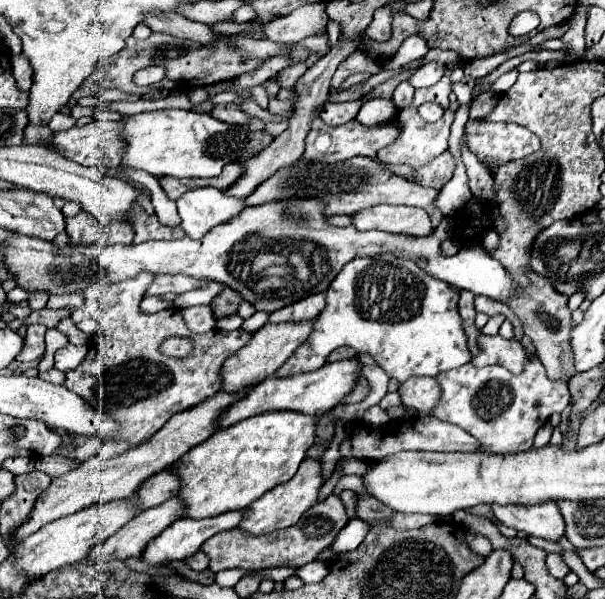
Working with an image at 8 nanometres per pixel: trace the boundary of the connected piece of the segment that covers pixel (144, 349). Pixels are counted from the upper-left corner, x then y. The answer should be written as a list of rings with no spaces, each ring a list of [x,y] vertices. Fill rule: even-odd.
[[[142,272],[134,279],[124,279],[122,283],[112,283],[110,287],[102,287],[102,283],[98,283],[86,289],[86,305],[90,305],[90,313],[98,319],[100,333],[86,359],[76,369],[66,373],[66,387],[70,391],[90,401],[98,411],[114,415],[122,423],[118,439],[128,441],[130,447],[148,441],[174,413],[194,407],[214,395],[222,383],[220,375],[224,361],[252,337],[252,333],[242,329],[232,331],[232,335],[222,331],[202,335],[190,333],[182,319],[182,311],[174,307],[154,315],[142,313],[138,305],[154,277],[151,273]],[[170,335],[192,337],[196,343],[194,353],[180,361],[164,357],[158,351],[158,345]]]

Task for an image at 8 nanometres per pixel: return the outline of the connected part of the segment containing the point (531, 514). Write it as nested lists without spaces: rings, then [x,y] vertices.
[[[554,501],[542,505],[492,505],[496,519],[516,531],[558,543],[564,537],[564,519]]]

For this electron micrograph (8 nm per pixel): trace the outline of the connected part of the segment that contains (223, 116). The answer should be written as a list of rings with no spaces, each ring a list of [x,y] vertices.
[[[216,105],[210,111],[210,115],[224,123],[232,123],[232,125],[248,125],[250,121],[250,115],[244,113],[238,105]]]

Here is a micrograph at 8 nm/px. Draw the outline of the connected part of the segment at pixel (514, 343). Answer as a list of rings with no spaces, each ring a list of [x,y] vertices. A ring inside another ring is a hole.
[[[482,335],[478,339],[478,345],[480,345],[480,353],[476,357],[472,357],[472,363],[476,367],[500,363],[508,371],[520,373],[526,367],[526,363],[530,361],[530,357],[534,357],[522,347],[522,343],[518,339],[504,339],[500,335],[494,335],[494,337]]]

